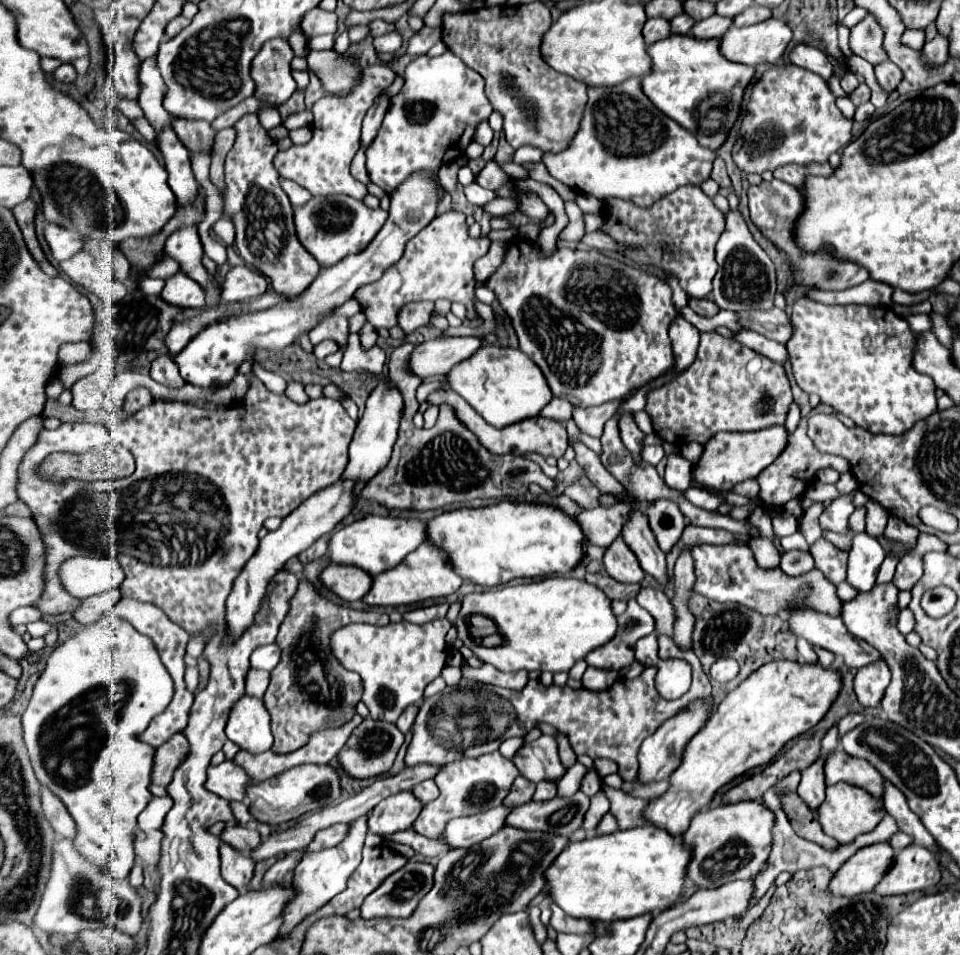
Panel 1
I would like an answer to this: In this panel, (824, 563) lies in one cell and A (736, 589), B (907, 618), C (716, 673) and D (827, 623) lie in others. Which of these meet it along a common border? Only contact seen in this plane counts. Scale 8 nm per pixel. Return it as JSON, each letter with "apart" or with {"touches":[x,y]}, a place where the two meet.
{"A":{"touches":[825,576]},"B":"apart","C":"apart","D":"apart"}

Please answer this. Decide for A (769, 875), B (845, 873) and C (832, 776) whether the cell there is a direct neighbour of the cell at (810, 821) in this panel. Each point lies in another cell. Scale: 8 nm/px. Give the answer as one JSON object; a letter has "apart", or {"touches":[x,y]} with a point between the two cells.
{"A":{"touches":[794,829]},"B":"apart","C":"apart"}

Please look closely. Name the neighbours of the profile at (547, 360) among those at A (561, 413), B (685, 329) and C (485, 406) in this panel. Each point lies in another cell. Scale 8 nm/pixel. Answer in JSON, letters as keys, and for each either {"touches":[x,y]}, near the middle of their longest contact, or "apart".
{"A":{"touches":[566,400]},"B":{"touches":[671,344]},"C":{"touches":[540,369]}}

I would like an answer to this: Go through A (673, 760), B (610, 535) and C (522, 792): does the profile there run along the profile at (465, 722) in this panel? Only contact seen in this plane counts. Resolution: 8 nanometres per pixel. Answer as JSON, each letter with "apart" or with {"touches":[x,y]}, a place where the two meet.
{"A":{"touches":[658,728]},"B":"apart","C":"apart"}

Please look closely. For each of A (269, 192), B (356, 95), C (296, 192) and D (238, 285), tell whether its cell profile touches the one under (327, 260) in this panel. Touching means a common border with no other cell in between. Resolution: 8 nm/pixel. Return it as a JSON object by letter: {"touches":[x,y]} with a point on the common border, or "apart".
{"A":{"touches":[300,241]},"B":{"touches":[338,194]},"C":{"touches":[302,204]},"D":"apart"}

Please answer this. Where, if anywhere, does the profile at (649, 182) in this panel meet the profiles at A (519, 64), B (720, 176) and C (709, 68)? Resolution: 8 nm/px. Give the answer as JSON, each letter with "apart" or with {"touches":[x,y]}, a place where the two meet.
{"A":{"touches":[578,126]},"B":{"touches":[711,165]},"C":{"touches":[674,119]}}

